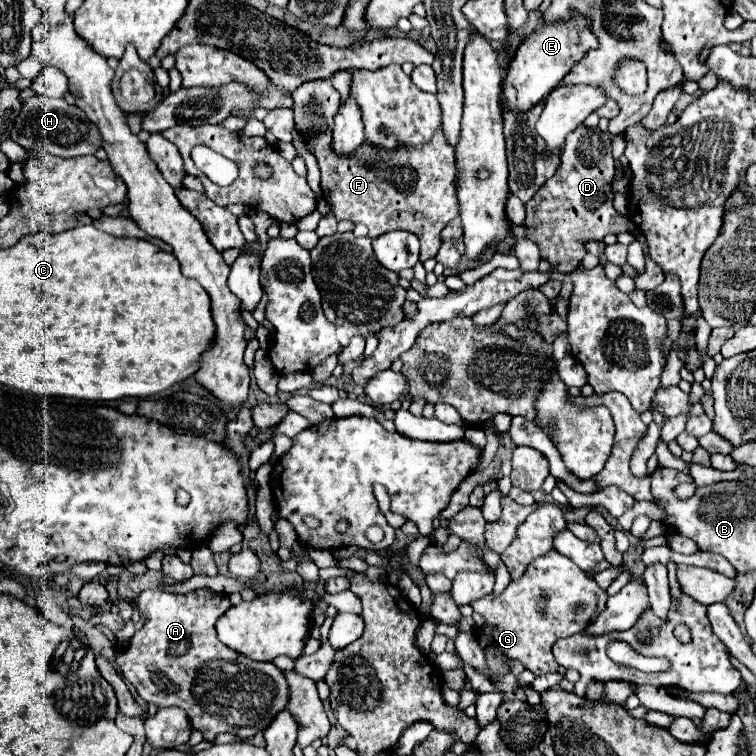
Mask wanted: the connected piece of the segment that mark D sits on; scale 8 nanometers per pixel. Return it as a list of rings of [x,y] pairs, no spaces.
[[[579,126],[565,140],[555,176],[527,204],[527,238],[541,248],[541,258],[559,272],[569,272],[581,262],[585,240],[603,240],[607,234],[631,230],[631,220],[613,208],[613,174],[611,136],[599,128]]]

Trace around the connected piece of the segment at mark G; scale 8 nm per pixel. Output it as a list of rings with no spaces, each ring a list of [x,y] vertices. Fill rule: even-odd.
[[[551,550],[535,558],[525,574],[511,580],[499,596],[487,594],[471,602],[471,608],[481,614],[485,622],[483,628],[475,632],[487,660],[487,670],[479,670],[479,674],[485,678],[505,676],[509,674],[511,660],[521,662],[535,676],[557,672],[559,664],[551,656],[551,646],[559,638],[583,632],[599,612],[605,610],[605,600],[605,592],[593,584],[593,578],[559,552]],[[597,592],[601,594],[601,600],[597,598]]]

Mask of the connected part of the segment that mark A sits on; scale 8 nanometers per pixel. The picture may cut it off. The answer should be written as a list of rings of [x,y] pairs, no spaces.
[[[161,586],[145,590],[139,596],[139,612],[147,616],[147,622],[133,636],[131,646],[115,658],[115,664],[121,670],[123,678],[135,686],[137,694],[145,702],[155,704],[159,708],[183,708],[189,716],[191,726],[199,730],[205,740],[215,740],[215,736],[223,732],[235,734],[243,740],[253,738],[257,732],[263,732],[275,720],[275,716],[287,708],[289,702],[289,684],[285,680],[285,674],[273,662],[253,662],[219,642],[215,634],[215,622],[229,608],[229,596],[213,592],[209,588],[201,588],[187,594],[165,592],[161,590]]]

